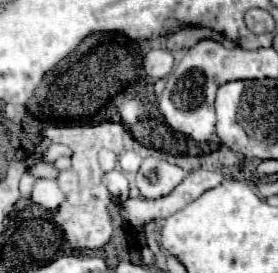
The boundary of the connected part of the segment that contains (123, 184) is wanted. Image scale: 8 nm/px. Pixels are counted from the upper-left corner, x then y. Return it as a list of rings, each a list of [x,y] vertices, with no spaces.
[[[109,171],[109,173],[105,173],[105,177],[103,177],[103,181],[109,185],[109,191],[123,203],[127,197],[129,197],[129,183],[127,183],[127,179],[125,179],[125,175],[121,173],[121,171]]]

